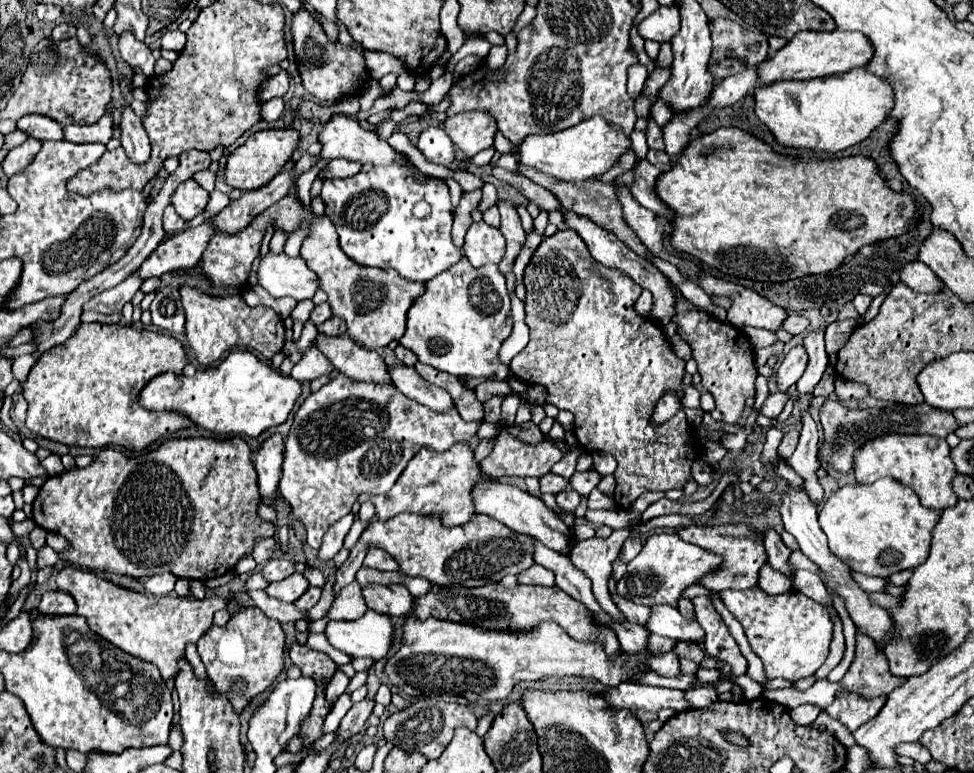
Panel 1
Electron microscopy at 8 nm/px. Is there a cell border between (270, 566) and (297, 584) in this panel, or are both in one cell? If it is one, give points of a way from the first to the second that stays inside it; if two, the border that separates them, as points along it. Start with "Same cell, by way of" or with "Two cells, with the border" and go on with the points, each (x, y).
Two cells, with the border (269, 582), (281, 581), (281, 579), (285, 579), (285, 577), (288, 577), (289, 575), (292, 575), (295, 572)

